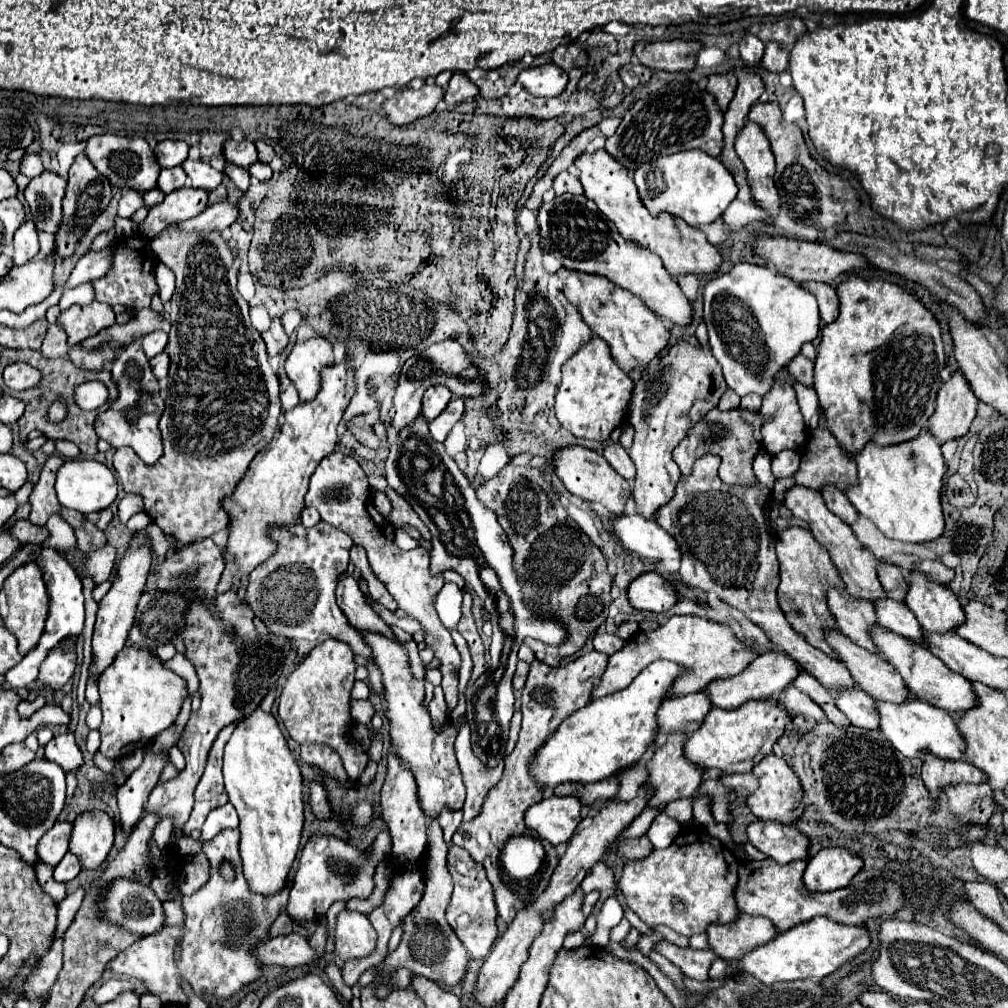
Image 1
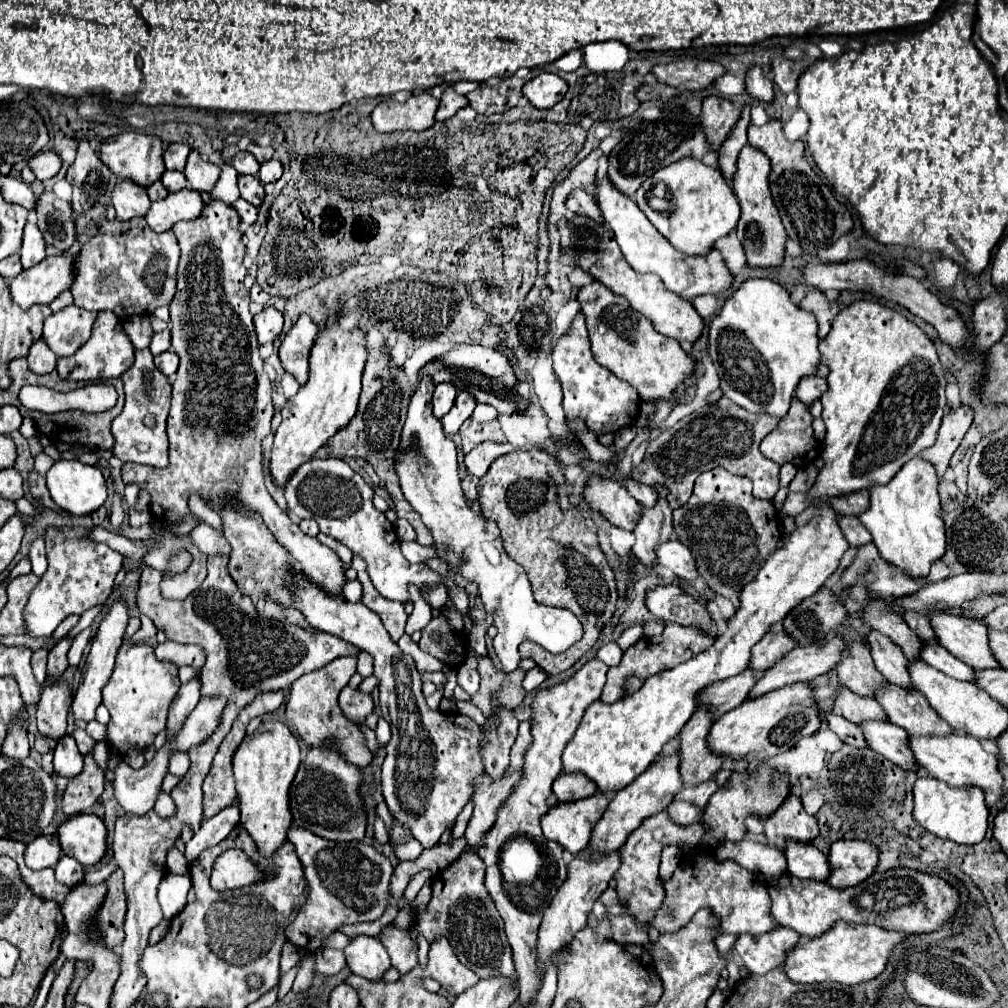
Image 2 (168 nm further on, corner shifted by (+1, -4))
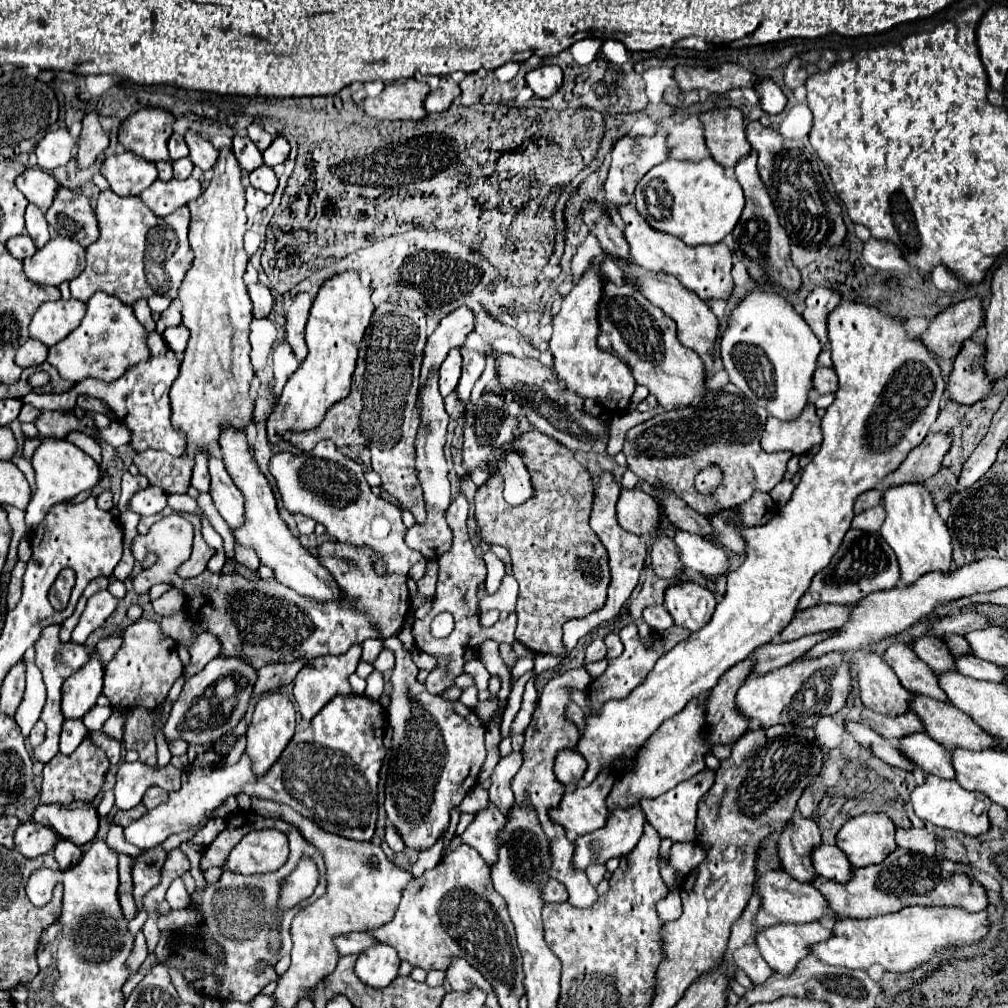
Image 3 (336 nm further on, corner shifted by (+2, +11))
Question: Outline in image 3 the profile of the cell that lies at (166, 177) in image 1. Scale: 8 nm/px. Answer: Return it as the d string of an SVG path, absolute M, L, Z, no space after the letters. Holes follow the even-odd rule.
M185 157L185 159L177 159L177 161L173 161L173 175L175 175L177 179L187 179L187 177L191 175L193 167L195 167L195 165L191 163L189 157Z

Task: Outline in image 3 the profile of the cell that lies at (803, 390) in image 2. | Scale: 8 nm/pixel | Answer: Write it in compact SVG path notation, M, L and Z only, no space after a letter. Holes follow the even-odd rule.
M819 367L815 371L815 389L813 389L813 399L817 399L823 393L835 393L839 389L839 379L833 369Z

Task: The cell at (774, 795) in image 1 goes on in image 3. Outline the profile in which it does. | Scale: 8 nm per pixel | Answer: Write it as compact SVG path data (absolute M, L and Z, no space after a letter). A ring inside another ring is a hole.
M795 815L779 837L779 859L783 869L799 883L811 883L817 873L811 861L813 849L821 845L821 831L813 819Z

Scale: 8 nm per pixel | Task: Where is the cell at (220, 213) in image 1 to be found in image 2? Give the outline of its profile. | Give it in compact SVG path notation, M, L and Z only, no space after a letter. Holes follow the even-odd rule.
M238 198L238 200L232 204L232 208L234 208L234 210L238 212L238 216L240 216L240 228L242 228L242 230L246 230L246 228L256 220L256 206L248 204L246 200Z

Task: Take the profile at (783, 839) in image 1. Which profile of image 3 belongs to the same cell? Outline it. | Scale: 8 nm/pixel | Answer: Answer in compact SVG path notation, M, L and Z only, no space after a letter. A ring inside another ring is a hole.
M821 845L813 851L811 859L813 859L813 867L817 875L825 879L847 883L853 877L853 865L849 863L847 855L839 847Z

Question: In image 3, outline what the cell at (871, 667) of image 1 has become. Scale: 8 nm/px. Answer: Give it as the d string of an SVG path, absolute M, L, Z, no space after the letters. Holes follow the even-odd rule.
M915 697L913 711L921 717L929 737L933 737L943 747L959 747L971 751L1001 749L997 737L985 733L969 715L953 705L927 697Z

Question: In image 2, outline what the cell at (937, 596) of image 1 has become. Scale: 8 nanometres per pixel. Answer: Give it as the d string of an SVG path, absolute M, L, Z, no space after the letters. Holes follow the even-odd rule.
M930 612L928 614L928 622L938 638L938 642L952 652L956 658L960 658L964 664L970 664L972 668L998 668L998 662L994 660L990 648L988 648L988 640L986 640L986 626L976 620L976 618L968 618L968 616L954 616L950 612Z

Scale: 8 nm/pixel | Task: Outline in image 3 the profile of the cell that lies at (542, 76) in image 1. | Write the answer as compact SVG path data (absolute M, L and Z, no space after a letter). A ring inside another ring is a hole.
M545 65L545 67L529 71L527 77L525 77L525 81L527 81L527 87L533 89L535 97L547 99L547 97L551 97L561 87L563 73L555 65Z

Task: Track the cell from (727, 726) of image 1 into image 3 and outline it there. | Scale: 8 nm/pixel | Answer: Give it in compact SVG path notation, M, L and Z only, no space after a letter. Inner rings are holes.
M825 653L817 659L801 659L801 661L793 661L789 665L783 665L781 669L769 671L765 675L759 677L749 677L743 687L737 691L737 705L739 709L753 719L753 725L761 725L761 727L771 727L771 725L801 725L801 727L813 727L821 717L825 715L833 715L837 713L847 697L851 693L851 667L849 663L843 659L843 653Z

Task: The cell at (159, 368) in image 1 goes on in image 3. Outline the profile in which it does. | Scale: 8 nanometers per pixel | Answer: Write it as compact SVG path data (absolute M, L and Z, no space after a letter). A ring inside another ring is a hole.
M177 325L177 327L169 327L165 329L163 333L163 339L169 343L169 347L175 351L175 353L183 353L185 347L187 347L187 339L189 339L189 329L185 325Z

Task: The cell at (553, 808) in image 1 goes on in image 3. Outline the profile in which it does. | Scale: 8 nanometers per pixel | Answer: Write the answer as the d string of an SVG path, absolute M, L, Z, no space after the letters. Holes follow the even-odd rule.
M601 769L597 779L587 787L577 787L573 793L565 793L561 805L555 811L549 811L553 821L561 823L565 831L575 831L579 835L601 829L607 823L607 795L613 787L615 775L607 769Z

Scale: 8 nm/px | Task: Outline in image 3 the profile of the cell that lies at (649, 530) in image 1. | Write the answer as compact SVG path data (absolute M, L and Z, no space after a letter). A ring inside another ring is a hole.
M685 531L675 533L675 543L681 549L681 561L687 569L715 579L729 573L729 553L721 545L713 545L709 539Z

